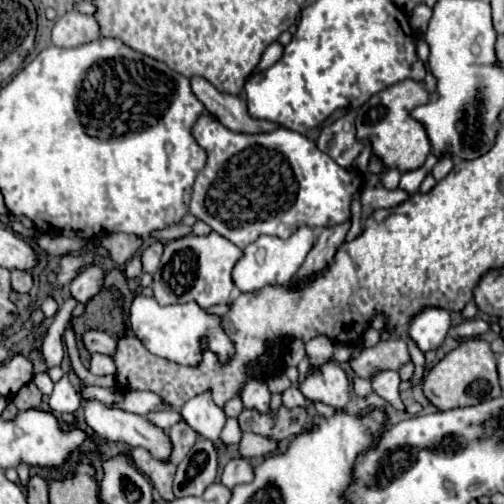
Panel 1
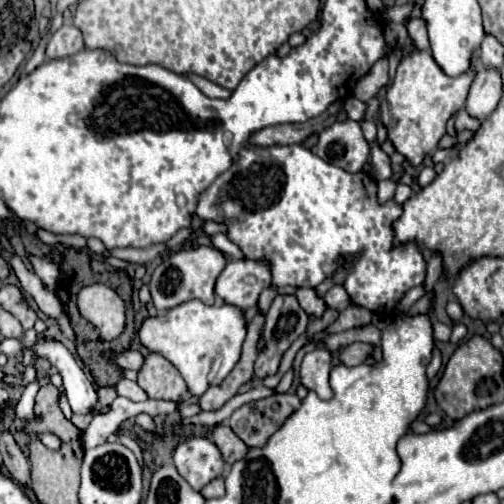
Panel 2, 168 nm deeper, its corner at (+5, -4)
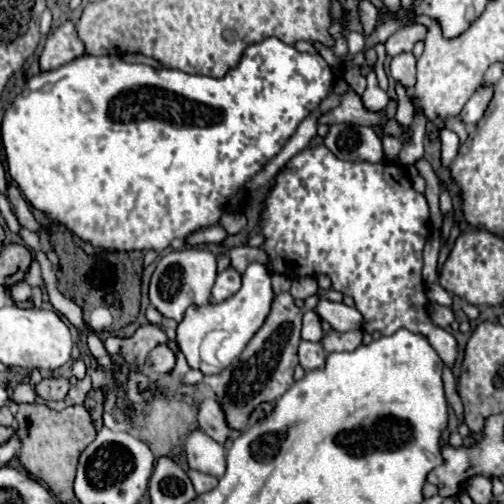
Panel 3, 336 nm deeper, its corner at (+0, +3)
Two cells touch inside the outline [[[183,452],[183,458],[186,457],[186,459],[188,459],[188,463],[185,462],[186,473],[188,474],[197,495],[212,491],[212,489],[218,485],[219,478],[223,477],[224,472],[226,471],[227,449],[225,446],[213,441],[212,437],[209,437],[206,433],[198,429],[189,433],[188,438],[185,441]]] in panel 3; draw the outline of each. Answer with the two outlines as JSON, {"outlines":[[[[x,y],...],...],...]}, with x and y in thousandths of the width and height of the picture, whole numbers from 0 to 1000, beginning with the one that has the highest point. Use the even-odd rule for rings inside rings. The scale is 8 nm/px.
{"outlines":[[[[397,851],[375,859],[363,891],[373,911],[369,929],[421,942],[429,948],[444,944],[448,935],[450,891],[442,881],[431,879]]],[[[369,929],[369,938],[389,972],[391,982],[413,978],[421,974],[429,962],[433,962],[435,948],[421,942],[409,942],[409,938],[397,938],[397,935]]]]}

